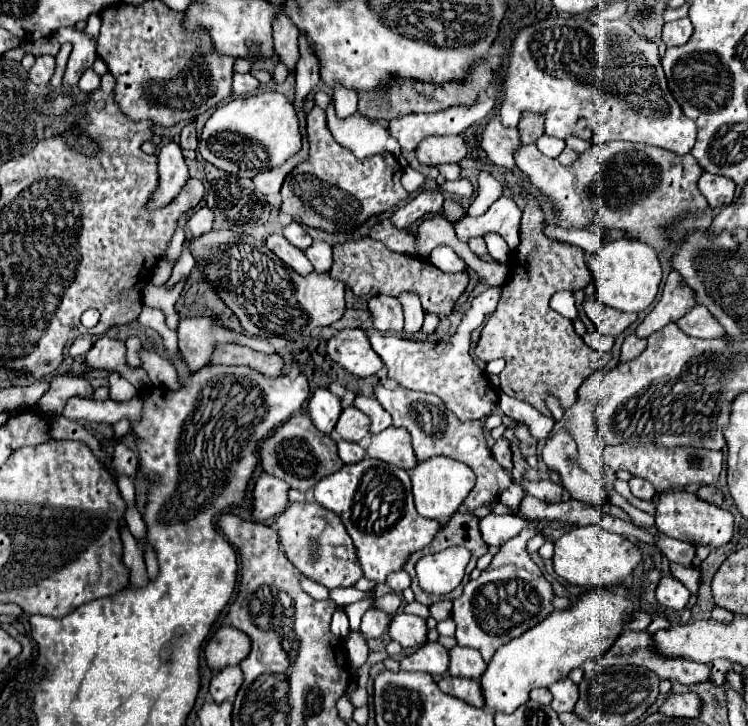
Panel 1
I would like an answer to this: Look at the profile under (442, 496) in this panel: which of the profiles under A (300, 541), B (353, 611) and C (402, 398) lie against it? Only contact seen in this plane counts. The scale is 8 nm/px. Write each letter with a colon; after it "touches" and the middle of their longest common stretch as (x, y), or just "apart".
A: apart
B: apart
C: touches (462, 462)

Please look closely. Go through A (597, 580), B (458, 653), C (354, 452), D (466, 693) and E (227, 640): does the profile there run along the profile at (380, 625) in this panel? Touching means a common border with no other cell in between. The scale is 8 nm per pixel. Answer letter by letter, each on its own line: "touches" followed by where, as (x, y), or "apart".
A: apart
B: apart
C: apart
D: apart
E: apart

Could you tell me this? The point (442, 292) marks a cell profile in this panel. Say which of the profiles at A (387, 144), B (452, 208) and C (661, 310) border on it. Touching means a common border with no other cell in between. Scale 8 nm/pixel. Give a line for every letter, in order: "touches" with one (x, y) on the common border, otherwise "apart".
A: apart
B: apart
C: apart

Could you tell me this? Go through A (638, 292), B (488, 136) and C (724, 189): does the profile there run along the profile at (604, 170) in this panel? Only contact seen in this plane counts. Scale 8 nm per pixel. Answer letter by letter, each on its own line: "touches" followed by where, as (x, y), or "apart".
A: touches (641, 240)
B: touches (513, 156)
C: touches (701, 192)

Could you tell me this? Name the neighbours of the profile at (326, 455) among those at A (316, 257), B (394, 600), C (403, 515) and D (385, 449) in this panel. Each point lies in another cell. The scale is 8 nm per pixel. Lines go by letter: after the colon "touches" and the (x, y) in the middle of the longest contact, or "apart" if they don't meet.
A: apart
B: apart
C: touches (328, 475)
D: apart

